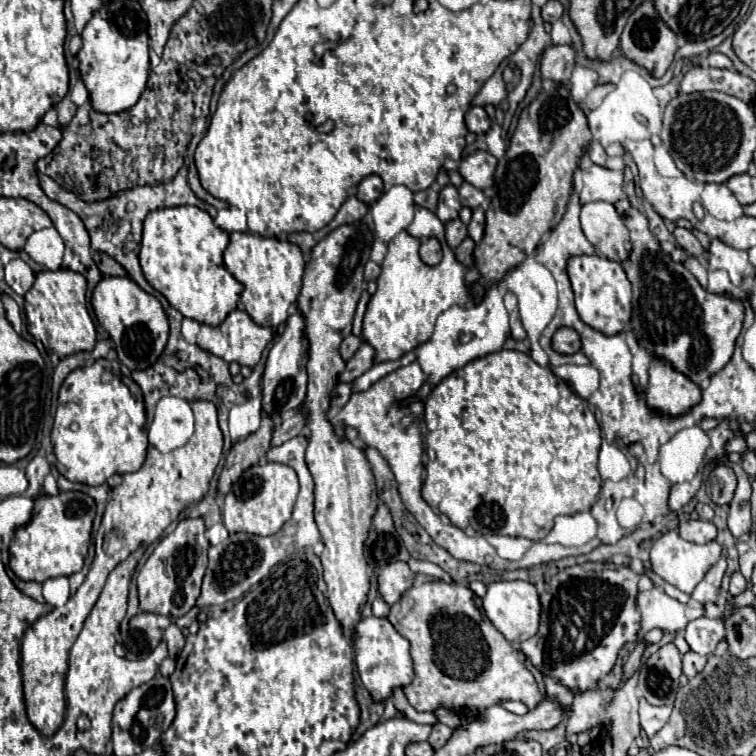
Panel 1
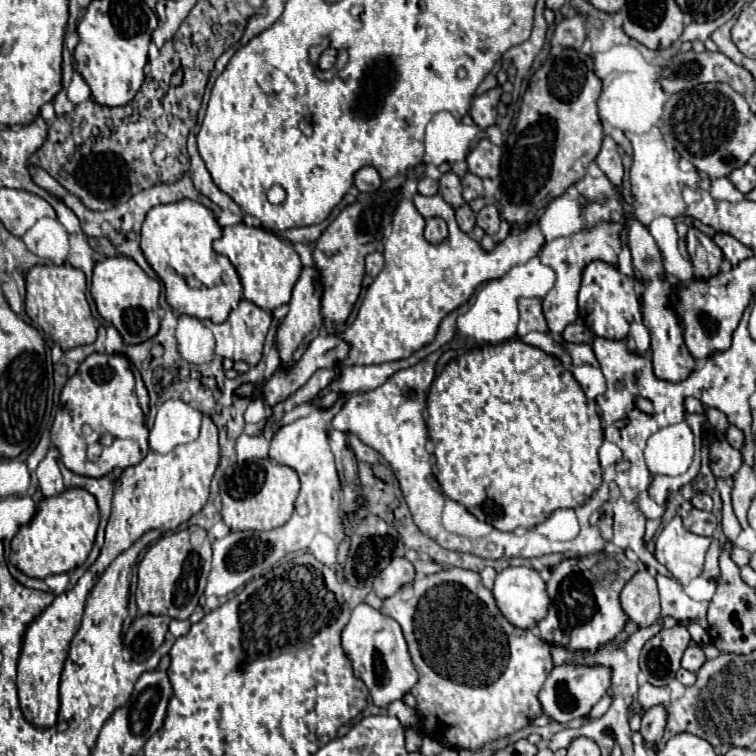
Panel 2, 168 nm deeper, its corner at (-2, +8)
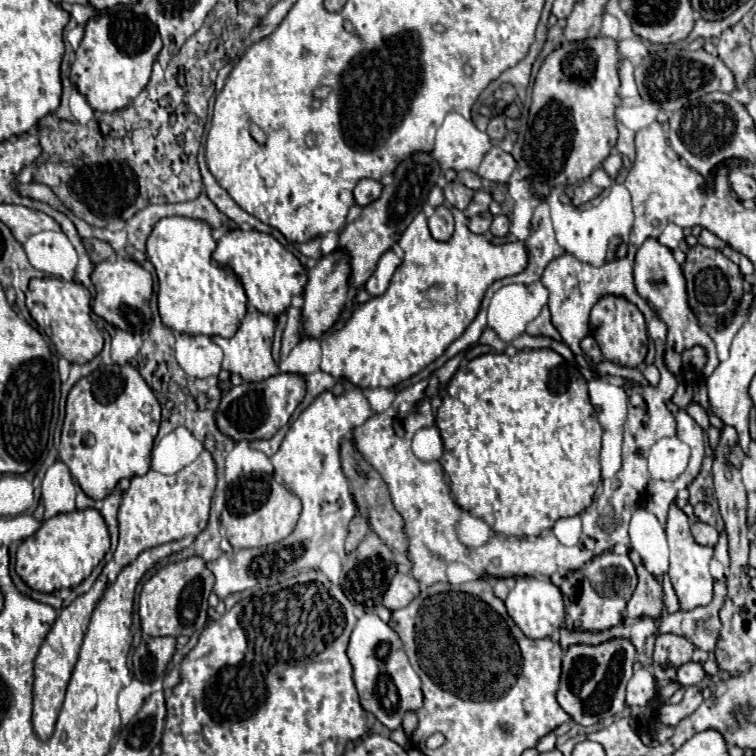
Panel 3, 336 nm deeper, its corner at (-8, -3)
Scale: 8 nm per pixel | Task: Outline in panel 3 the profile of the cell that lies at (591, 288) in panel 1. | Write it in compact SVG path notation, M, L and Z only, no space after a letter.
M604 297L600 299L590 317L590 333L596 339L602 355L620 365L620 367L638 367L648 353L648 335L646 335L646 323L642 313L636 305L626 301L624 297Z

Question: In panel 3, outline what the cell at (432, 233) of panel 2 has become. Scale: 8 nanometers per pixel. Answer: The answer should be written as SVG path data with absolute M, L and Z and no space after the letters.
M444 203L438 205L436 213L428 219L428 227L430 227L430 233L434 239L448 241L452 237L452 231L454 231L454 217L450 213L450 207Z

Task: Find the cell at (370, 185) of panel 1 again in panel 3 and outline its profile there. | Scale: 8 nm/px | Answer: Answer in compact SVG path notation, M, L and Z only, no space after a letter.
M362 179L358 181L358 185L354 187L354 201L364 207L372 201L376 201L382 193L382 183L376 181L376 179Z

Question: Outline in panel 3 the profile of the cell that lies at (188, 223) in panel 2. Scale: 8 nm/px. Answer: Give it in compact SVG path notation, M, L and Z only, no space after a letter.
M188 217L160 219L148 241L146 253L158 277L158 313L162 323L186 335L232 337L246 315L246 293L232 271L224 271L212 259L216 241L208 223Z

